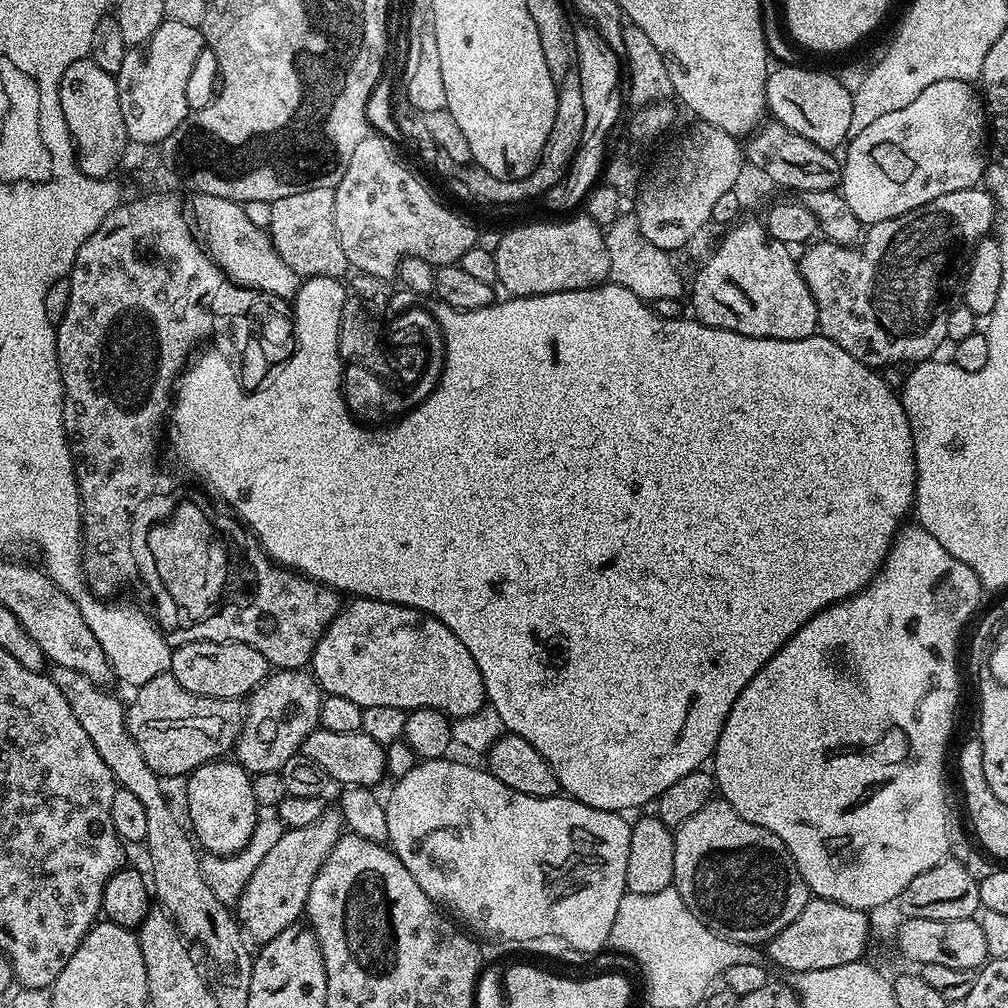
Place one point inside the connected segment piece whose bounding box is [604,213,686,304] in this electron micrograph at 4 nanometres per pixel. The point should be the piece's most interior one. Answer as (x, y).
(636, 264)

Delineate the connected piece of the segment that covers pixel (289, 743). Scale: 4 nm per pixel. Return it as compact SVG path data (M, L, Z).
M276 670L254 689L247 697L244 713L244 729L236 739L234 759L247 772L280 772L290 762L290 758L297 755L304 747L304 739L318 727L320 722L320 702L322 689L308 670Z

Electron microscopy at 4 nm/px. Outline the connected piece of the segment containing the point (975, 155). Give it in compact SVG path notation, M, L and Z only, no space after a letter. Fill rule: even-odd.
M947 80L926 86L926 90L922 90L922 94L918 94L918 98L914 98L914 102L902 106L902 110L890 110L890 114L882 114L882 118L870 122L870 126L866 126L866 130L862 130L862 134L851 137L847 141L848 153L842 156L842 175L838 185L839 191L846 198L846 206L850 206L850 210L854 210L854 218L858 218L861 225L867 226L890 218L898 218L918 206L926 206L926 202L934 202L934 198L942 198L942 194L954 194L954 190L977 187L983 181L984 170L990 163L989 157L984 157L984 132L986 136L986 109L977 89L969 81Z

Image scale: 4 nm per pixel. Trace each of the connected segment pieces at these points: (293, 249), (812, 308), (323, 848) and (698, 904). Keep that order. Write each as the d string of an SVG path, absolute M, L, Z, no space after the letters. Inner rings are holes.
M315 188L272 201L270 226L266 231L282 261L301 278L340 278L344 271L349 271L346 250L342 250L334 222L335 197L333 189Z
M759 219L733 223L720 240L720 245L712 252L712 257L700 268L696 281L690 284L692 308L695 319L706 326L722 330L734 330L750 338L774 338L775 340L801 340L815 336L818 332L818 310L810 290L800 273L797 257L792 257L793 249L778 242L768 233Z
M329 807L313 825L288 828L270 849L270 854L266 854L266 858L258 862L258 870L254 870L250 882L246 882L234 905L241 929L253 941L256 939L256 942L263 942L278 938L282 930L297 923L305 915L310 886L314 886L314 878L318 870L322 870L322 862L326 862L330 850L334 850L345 828L344 815L339 807Z
M724 799L709 800L698 814L694 814L694 818L686 818L686 822L675 829L674 835L672 883L678 894L682 894L682 902L686 902L693 914L718 935L736 944L760 946L773 940L790 926L790 922L794 922L794 918L798 918L798 914L802 914L810 893L782 838L754 822L746 822L746 818L742 818L742 814L738 814L738 810Z

